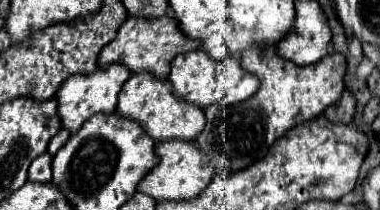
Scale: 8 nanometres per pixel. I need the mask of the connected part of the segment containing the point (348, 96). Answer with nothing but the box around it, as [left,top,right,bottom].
[325,88,357,122]

